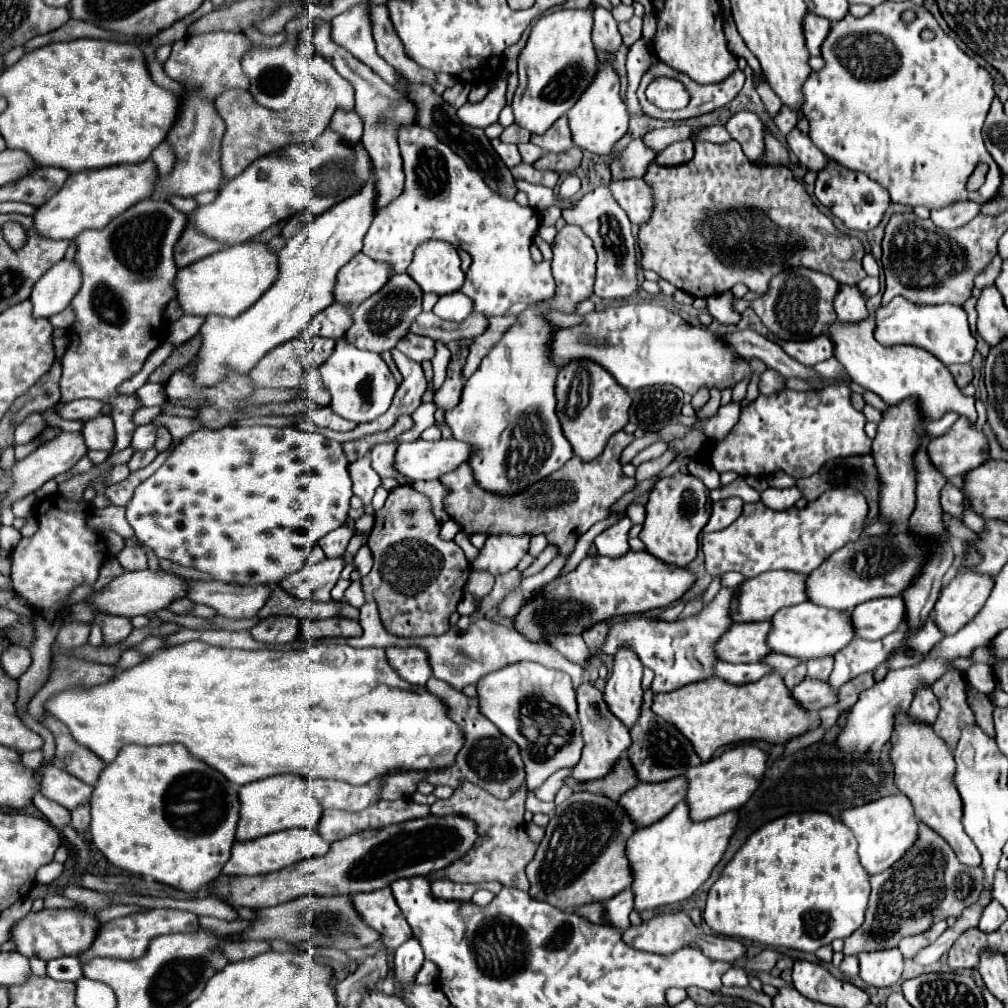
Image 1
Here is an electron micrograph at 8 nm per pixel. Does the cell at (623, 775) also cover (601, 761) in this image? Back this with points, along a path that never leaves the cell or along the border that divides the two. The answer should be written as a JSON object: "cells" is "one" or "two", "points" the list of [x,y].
{"cells":"two","points":[[571,776],[581,785],[586,785],[588,782],[595,782],[596,780],[603,780],[612,774],[620,758],[624,754],[628,754]]}

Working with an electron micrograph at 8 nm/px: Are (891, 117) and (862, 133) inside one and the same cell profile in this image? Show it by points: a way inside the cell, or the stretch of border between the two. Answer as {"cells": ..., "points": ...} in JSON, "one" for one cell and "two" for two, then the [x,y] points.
{"cells":"one","points":[[875,124]]}

